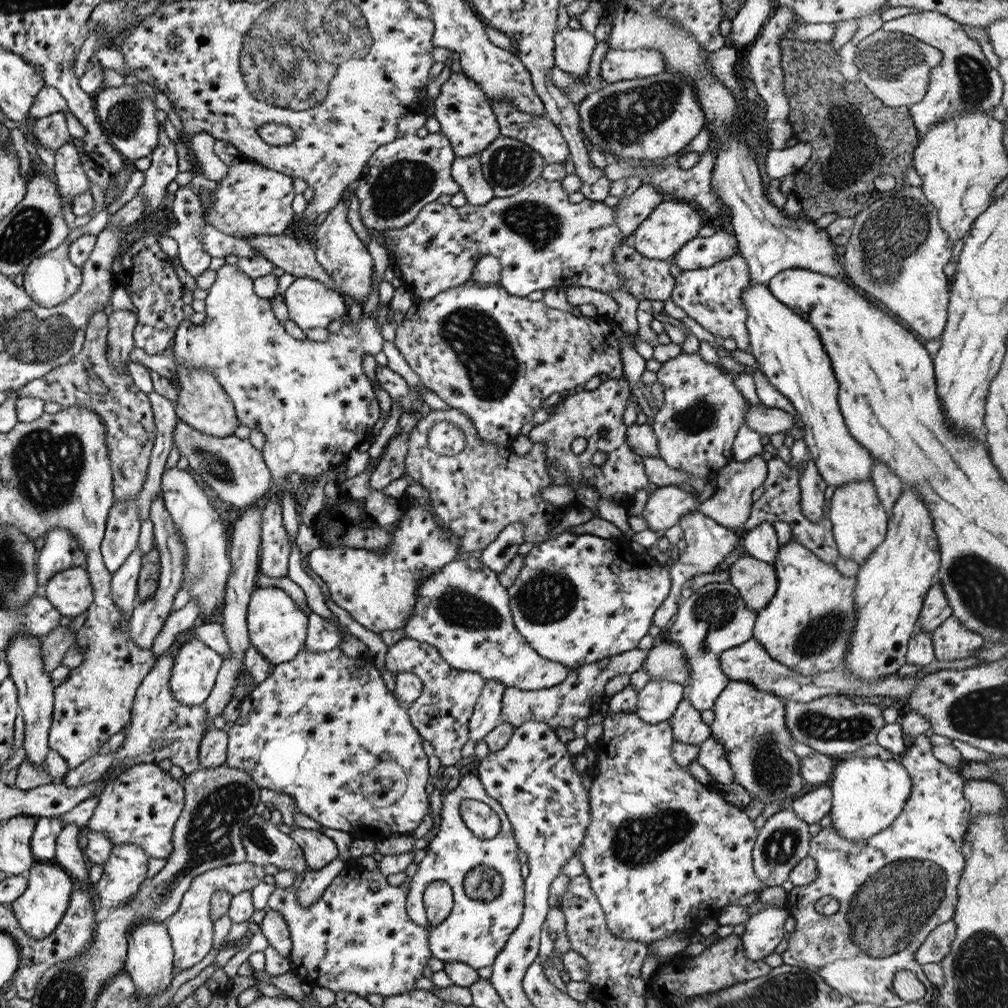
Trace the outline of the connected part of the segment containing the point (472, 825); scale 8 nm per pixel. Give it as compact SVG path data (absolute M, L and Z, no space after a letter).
M466 799L459 808L459 814L468 834L473 837L491 840L501 831L501 818L485 802Z

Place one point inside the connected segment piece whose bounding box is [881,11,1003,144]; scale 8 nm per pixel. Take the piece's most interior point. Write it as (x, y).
(964, 81)

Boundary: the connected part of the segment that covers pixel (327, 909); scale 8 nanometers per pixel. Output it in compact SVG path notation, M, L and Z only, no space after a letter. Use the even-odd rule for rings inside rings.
M349 860L322 896L308 908L298 903L296 890L292 886L281 888L275 884L274 876L264 878L264 882L274 885L267 908L282 914L287 922L293 944L288 956L291 970L301 982L313 987L318 985L329 988L334 992L351 992L363 997L370 994L396 996L416 988L416 981L424 977L424 968L428 966L428 960L433 956L429 945L429 930L434 926L416 924L408 916L406 903L411 887L410 878L401 885L391 885L386 878L387 876L379 870L367 870L356 860ZM371 882L378 882L376 891L370 889Z

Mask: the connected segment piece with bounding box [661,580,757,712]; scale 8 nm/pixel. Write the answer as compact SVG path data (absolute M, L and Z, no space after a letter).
M728 582L706 584L688 601L682 601L677 614L666 627L662 639L678 643L687 656L691 668L689 686L685 688L685 699L696 710L702 712L714 707L715 701L729 683L729 678L719 665L719 654L744 644L753 638L755 612L746 608L740 592Z

